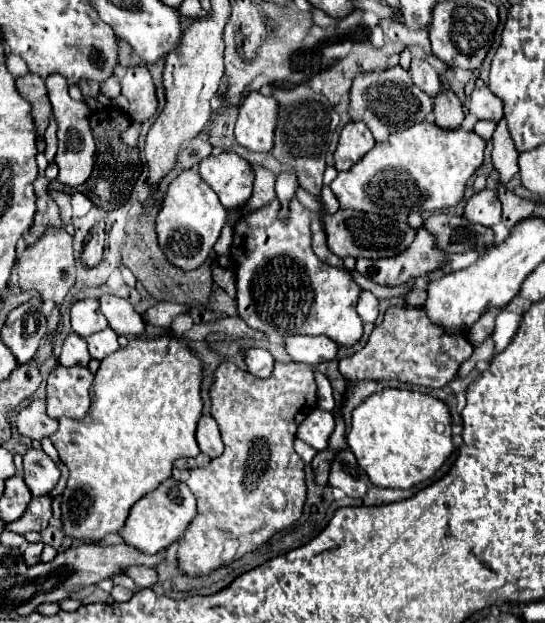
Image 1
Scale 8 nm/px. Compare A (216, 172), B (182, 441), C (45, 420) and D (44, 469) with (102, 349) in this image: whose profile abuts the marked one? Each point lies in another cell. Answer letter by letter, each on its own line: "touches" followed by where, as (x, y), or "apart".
A: apart
B: touches (110, 354)
C: apart
D: apart

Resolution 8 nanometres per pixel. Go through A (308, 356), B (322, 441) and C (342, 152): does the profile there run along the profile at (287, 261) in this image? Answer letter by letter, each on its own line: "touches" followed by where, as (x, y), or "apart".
A: touches (314, 335)
B: apart
C: apart

